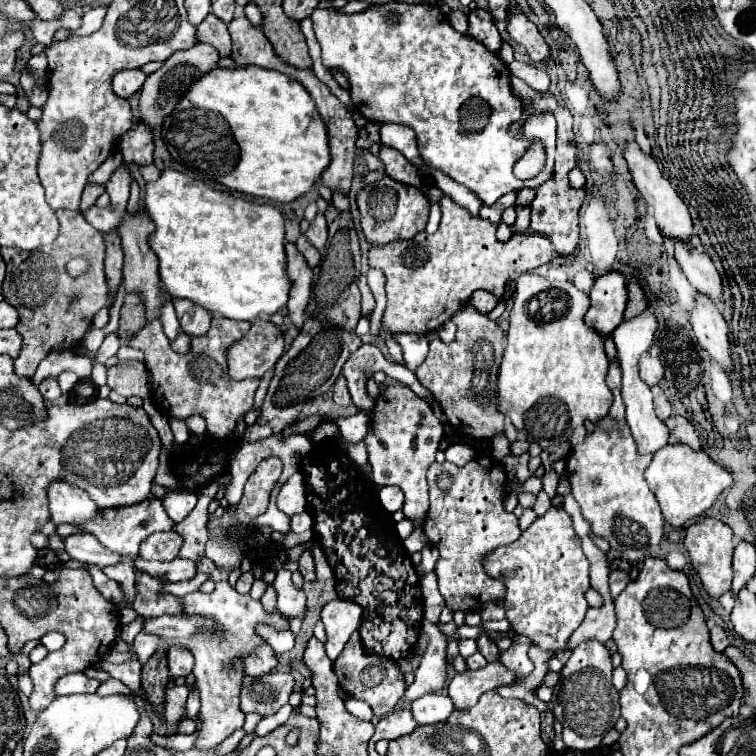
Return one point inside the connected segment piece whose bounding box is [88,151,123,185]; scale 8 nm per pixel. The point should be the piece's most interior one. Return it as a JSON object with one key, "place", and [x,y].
{"place":[103,173]}

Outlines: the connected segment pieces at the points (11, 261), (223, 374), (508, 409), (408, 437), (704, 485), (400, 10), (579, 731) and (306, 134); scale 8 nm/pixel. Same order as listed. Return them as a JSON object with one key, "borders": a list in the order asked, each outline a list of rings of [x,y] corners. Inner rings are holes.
{"borders":[[[[57,209],[59,235],[53,245],[39,247],[35,251],[1,249],[1,257],[7,261],[7,275],[3,281],[3,297],[19,313],[17,331],[23,337],[21,355],[15,359],[15,375],[33,377],[37,365],[53,351],[73,349],[87,329],[91,327],[93,315],[105,307],[107,287],[103,257],[105,241],[103,235],[91,227],[79,211]],[[73,257],[85,257],[91,263],[87,275],[71,279],[65,271],[65,263]],[[25,325],[25,329],[23,329]]],[[[213,315],[211,329],[203,337],[193,337],[191,353],[179,355],[171,349],[159,321],[151,321],[131,337],[129,347],[145,353],[145,365],[151,373],[151,393],[155,403],[171,417],[187,419],[191,415],[203,415],[207,421],[207,433],[213,437],[227,437],[233,433],[237,421],[253,407],[253,395],[259,387],[259,379],[231,381],[227,377],[227,349],[231,343],[243,337],[249,329],[249,321],[235,321],[221,315]]],[[[523,273],[517,279],[515,303],[511,309],[511,327],[507,331],[507,349],[497,377],[499,413],[507,415],[527,441],[541,447],[563,443],[571,437],[573,429],[583,425],[587,419],[597,423],[611,407],[613,395],[605,383],[609,359],[605,355],[603,339],[587,329],[583,315],[589,309],[589,297],[569,281],[547,281],[545,277]]],[[[387,385],[387,389],[381,391],[371,413],[371,427],[363,439],[367,447],[367,461],[371,465],[371,479],[381,487],[401,487],[405,493],[405,505],[401,511],[407,519],[417,521],[419,525],[423,525],[423,519],[429,511],[425,473],[427,467],[435,461],[441,437],[443,425],[425,399],[417,397],[405,385]]],[[[665,445],[653,455],[649,469],[645,471],[645,479],[659,501],[663,511],[663,519],[671,527],[683,527],[687,521],[703,515],[733,483],[731,473],[713,463],[705,451],[693,451],[685,445]]],[[[389,1],[387,5],[383,5],[383,3],[381,3],[381,5],[371,5],[369,9],[365,9],[365,11],[361,11],[361,13],[353,13],[353,15],[341,15],[341,13],[337,13],[337,11],[333,11],[333,9],[315,9],[315,11],[311,13],[311,21],[313,21],[313,25],[315,25],[315,35],[317,35],[317,41],[319,41],[321,51],[323,51],[323,65],[325,65],[327,69],[341,69],[341,71],[347,75],[349,85],[351,85],[349,93],[351,93],[353,105],[359,109],[359,113],[361,113],[363,117],[367,117],[369,121],[379,121],[379,123],[403,123],[403,125],[409,125],[409,127],[417,133],[417,147],[419,147],[419,153],[421,153],[421,157],[425,159],[425,163],[427,163],[429,167],[433,167],[433,169],[441,169],[441,171],[447,173],[451,179],[455,179],[457,183],[465,185],[465,187],[467,187],[469,191],[473,191],[485,205],[493,205],[501,195],[511,193],[511,191],[519,191],[519,189],[523,189],[523,187],[535,189],[535,185],[539,185],[541,181],[545,181],[547,177],[551,177],[555,165],[556,152],[557,123],[555,123],[555,117],[553,117],[551,113],[537,113],[537,115],[533,115],[531,119],[527,119],[527,121],[521,125],[522,133],[520,136],[511,137],[511,135],[507,133],[507,131],[509,131],[509,125],[511,125],[513,121],[519,121],[519,117],[521,117],[521,113],[523,113],[521,101],[511,93],[511,85],[509,85],[509,67],[507,67],[495,53],[491,53],[485,45],[481,45],[479,41],[475,41],[471,35],[457,33],[457,31],[449,25],[447,15],[445,15],[437,5],[431,5],[431,3],[415,3],[415,5],[413,5],[413,3],[401,3],[401,1]],[[387,5],[393,5],[393,13],[399,15],[399,21],[393,23],[393,25],[385,21],[385,17],[391,13],[391,9],[389,9]],[[534,141],[539,141],[544,146],[546,162],[543,169],[541,169],[533,179],[521,181],[521,179],[517,179],[517,177],[513,175],[513,165],[523,157],[523,153],[527,151],[529,144],[532,144]]],[[[585,641],[575,649],[561,671],[561,681],[553,687],[553,715],[563,725],[563,741],[571,749],[589,751],[601,745],[607,731],[619,719],[619,691],[611,683],[611,655],[599,641]]],[[[247,65],[247,67],[215,67],[211,69],[211,73],[207,71],[201,79],[197,79],[189,89],[187,93],[181,97],[181,101],[177,103],[175,107],[175,113],[165,117],[163,119],[163,129],[161,129],[161,137],[167,145],[167,151],[171,153],[171,157],[185,165],[189,171],[193,173],[201,173],[203,177],[207,179],[215,179],[217,183],[233,189],[233,191],[239,191],[239,193],[247,193],[247,195],[255,195],[255,197],[267,197],[267,199],[275,199],[275,201],[281,201],[281,203],[289,203],[297,197],[301,197],[303,193],[307,193],[317,177],[323,173],[323,169],[329,165],[329,143],[327,143],[327,133],[325,133],[325,123],[321,121],[319,113],[317,113],[317,107],[315,107],[315,101],[311,99],[311,95],[307,93],[307,89],[303,85],[299,85],[299,81],[291,79],[289,75],[283,75],[279,71],[271,71],[271,69],[263,69],[263,67],[255,67],[255,65]]]]}

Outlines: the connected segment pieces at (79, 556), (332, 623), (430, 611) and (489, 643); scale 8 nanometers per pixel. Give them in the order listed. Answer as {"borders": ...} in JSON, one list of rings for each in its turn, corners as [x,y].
{"borders":[[[[89,533],[65,537],[65,549],[67,549],[69,557],[73,557],[73,559],[85,563],[85,565],[105,567],[105,565],[117,565],[117,563],[121,563],[121,555],[119,553],[113,553],[113,551],[105,549]]],[[[335,599],[323,607],[321,621],[327,631],[325,649],[327,649],[327,657],[331,661],[337,659],[337,655],[343,651],[343,645],[347,643],[347,639],[359,629],[361,613],[363,613],[363,609],[359,609],[359,605],[355,605],[353,601],[347,601],[347,599]]],[[[431,571],[421,581],[421,595],[423,595],[423,617],[431,623],[437,624],[440,614],[445,607],[445,600],[437,589],[437,575]]],[[[484,633],[477,638],[478,651],[485,657],[488,663],[500,661],[500,651],[495,642]]]]}

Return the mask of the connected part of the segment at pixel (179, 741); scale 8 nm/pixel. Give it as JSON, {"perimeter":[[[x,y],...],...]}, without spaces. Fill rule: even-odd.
{"perimeter":[[[199,718],[196,720],[196,723],[197,731],[189,736],[181,736],[181,734],[177,733],[169,737],[161,737],[155,733],[152,733],[150,739],[156,745],[164,748],[170,748],[175,751],[189,750],[194,747],[195,739],[197,739],[199,731],[201,729],[201,720]]]}

